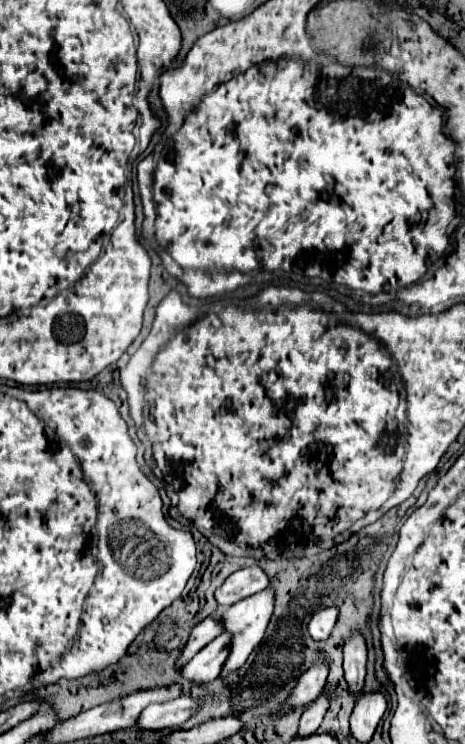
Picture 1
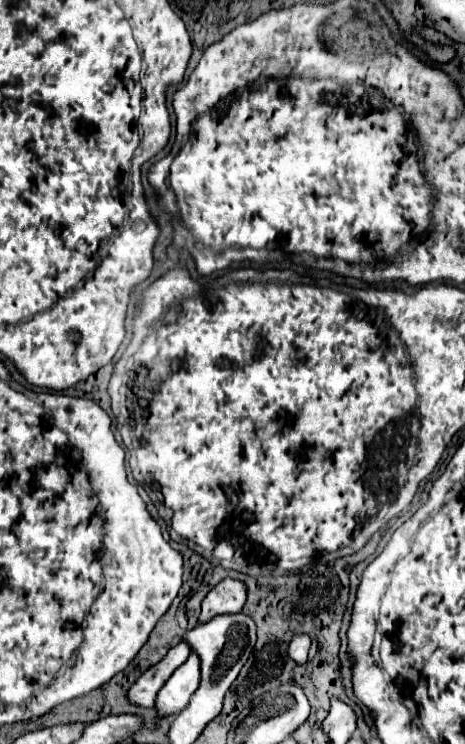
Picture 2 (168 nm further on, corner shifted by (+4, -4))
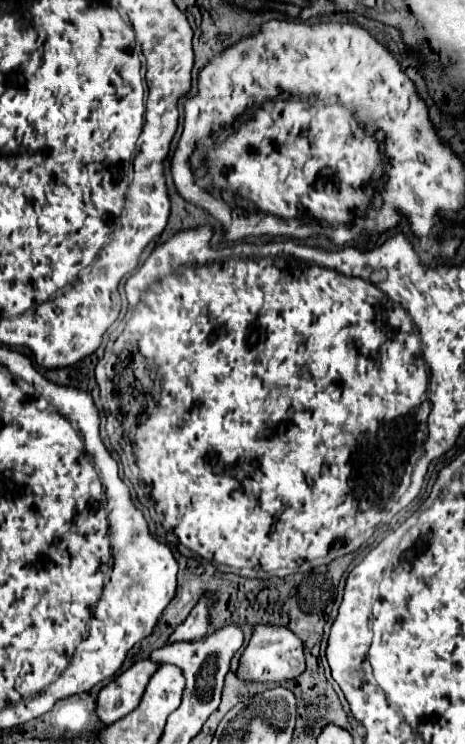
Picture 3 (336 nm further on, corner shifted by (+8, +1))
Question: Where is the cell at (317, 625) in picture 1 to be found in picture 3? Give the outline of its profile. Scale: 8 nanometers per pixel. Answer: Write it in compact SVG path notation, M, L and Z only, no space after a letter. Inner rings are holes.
M256 625L252 639L244 649L238 675L248 681L286 681L286 679L296 679L302 671L304 671L302 641L284 627Z

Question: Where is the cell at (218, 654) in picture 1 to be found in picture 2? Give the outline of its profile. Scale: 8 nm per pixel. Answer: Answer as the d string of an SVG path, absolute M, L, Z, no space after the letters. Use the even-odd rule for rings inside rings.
M190 656L182 666L174 670L168 682L160 688L156 696L158 718L180 714L188 706L188 700L196 692L196 688L198 688L198 658Z

